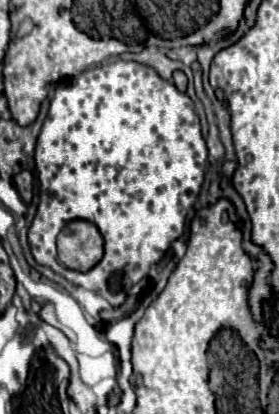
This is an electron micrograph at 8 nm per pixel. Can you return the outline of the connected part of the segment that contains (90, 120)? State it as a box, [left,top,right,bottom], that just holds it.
[29,61,207,307]

